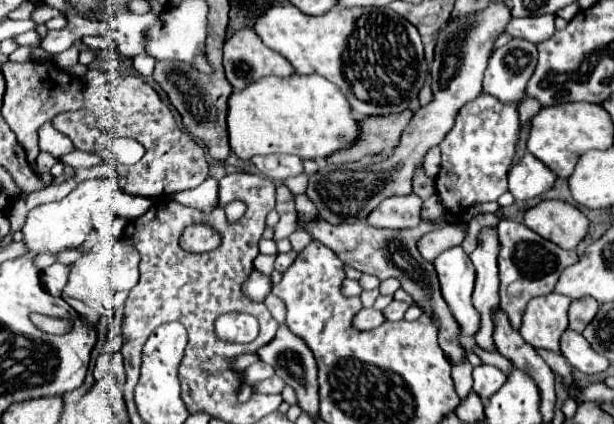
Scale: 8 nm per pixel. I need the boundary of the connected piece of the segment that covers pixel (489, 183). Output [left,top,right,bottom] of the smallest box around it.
[436,94,518,216]

